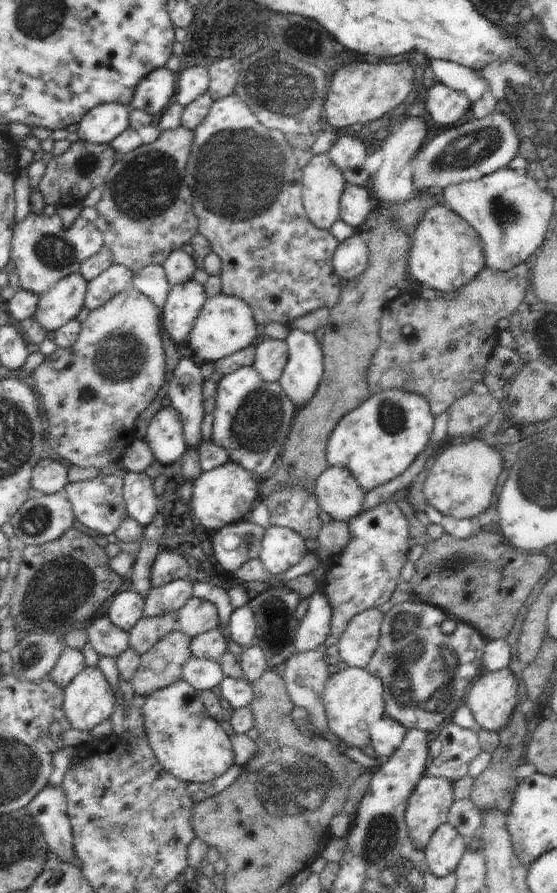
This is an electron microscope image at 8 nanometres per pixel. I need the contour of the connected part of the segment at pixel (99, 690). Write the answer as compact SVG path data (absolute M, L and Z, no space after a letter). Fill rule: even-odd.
M98 665L84 667L64 691L63 709L71 726L89 732L109 720L117 705L115 692Z

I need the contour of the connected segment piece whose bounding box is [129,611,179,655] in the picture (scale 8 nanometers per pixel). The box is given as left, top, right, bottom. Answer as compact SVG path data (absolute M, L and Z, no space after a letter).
M179 611L161 617L142 617L129 630L129 646L139 655L148 652L159 640L176 630Z

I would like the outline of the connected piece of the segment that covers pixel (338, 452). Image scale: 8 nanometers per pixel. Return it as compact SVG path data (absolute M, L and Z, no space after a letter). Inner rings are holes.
M398 389L379 392L340 419L327 442L325 457L330 467L348 468L358 484L371 491L399 477L417 459L432 436L434 418L423 396Z

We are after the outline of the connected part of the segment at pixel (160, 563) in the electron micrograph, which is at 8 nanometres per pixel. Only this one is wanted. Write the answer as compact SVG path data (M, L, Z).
M174 551L160 552L151 566L151 588L161 587L188 574L188 561Z

